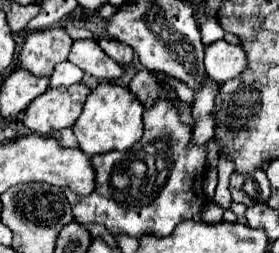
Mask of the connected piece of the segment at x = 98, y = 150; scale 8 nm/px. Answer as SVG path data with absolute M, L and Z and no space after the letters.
M103 82L87 98L79 120L73 124L79 148L87 156L105 154L111 150L129 150L143 136L143 104L129 92L129 88Z

